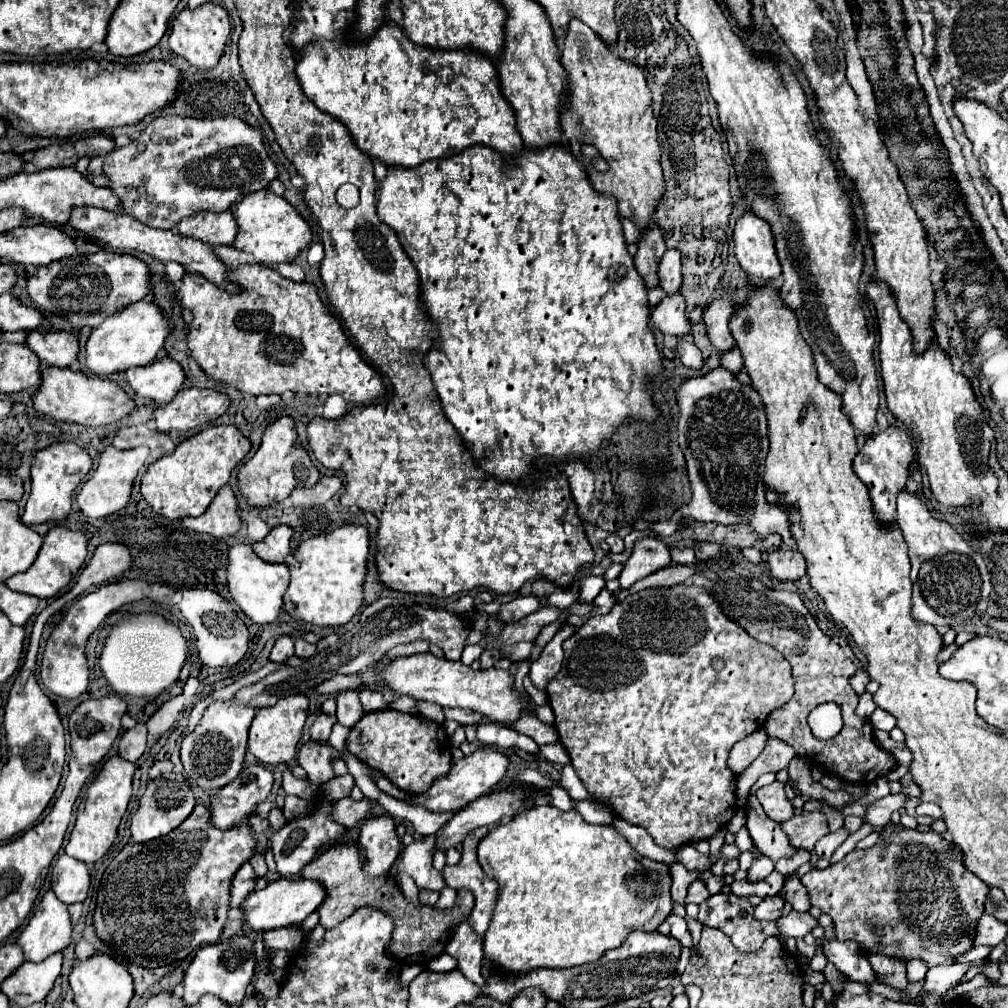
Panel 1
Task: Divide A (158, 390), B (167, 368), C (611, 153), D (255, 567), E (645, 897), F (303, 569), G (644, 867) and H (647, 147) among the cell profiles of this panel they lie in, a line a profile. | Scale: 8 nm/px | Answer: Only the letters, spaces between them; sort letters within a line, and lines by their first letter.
A B
C H
D
E G
F

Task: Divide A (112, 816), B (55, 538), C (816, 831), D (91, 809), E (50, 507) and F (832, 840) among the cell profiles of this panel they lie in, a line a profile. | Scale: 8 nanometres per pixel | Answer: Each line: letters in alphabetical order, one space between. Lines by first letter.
A D
B
C
E
F

